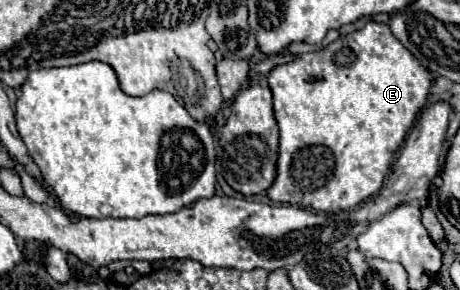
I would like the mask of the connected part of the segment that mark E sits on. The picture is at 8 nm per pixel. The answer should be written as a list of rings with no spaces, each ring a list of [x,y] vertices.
[[[368,22],[362,30],[340,36],[318,52],[298,54],[294,62],[274,66],[268,74],[268,86],[272,90],[274,118],[280,128],[280,156],[278,176],[268,190],[268,198],[318,212],[336,212],[356,208],[378,194],[396,150],[428,100],[432,84],[434,76],[430,70],[394,38],[388,24],[380,22]]]

